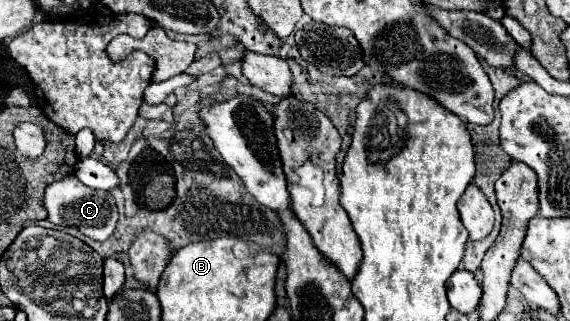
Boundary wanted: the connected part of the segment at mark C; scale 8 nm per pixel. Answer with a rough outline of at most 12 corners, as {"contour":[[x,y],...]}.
{"contour":[[65,176],[43,204],[55,226],[107,240],[117,226],[111,192]]}

